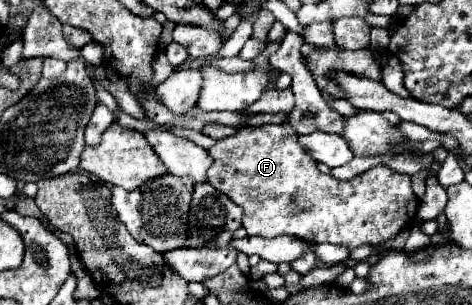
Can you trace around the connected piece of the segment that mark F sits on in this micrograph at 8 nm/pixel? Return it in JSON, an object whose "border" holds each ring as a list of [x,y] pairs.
{"border":[[[289,122],[241,128],[233,136],[219,138],[209,148],[209,156],[215,164],[207,172],[207,182],[243,208],[243,228],[247,230],[247,236],[275,238],[281,234],[291,234],[305,242],[329,242],[345,246],[349,252],[353,252],[363,244],[379,246],[397,238],[397,234],[405,230],[417,216],[419,200],[415,200],[411,190],[411,176],[393,172],[385,166],[369,168],[351,180],[337,180],[329,174],[321,174],[315,160],[299,146],[299,136]]]}

